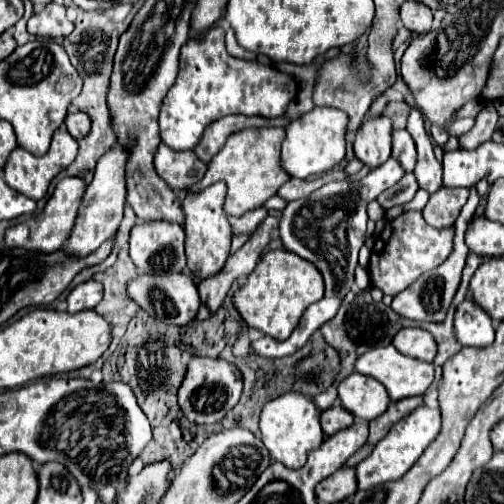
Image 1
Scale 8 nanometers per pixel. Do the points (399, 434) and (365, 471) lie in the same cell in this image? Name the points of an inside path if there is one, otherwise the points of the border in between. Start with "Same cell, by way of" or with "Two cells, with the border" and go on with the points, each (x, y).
Same cell, by way of (375, 456)

